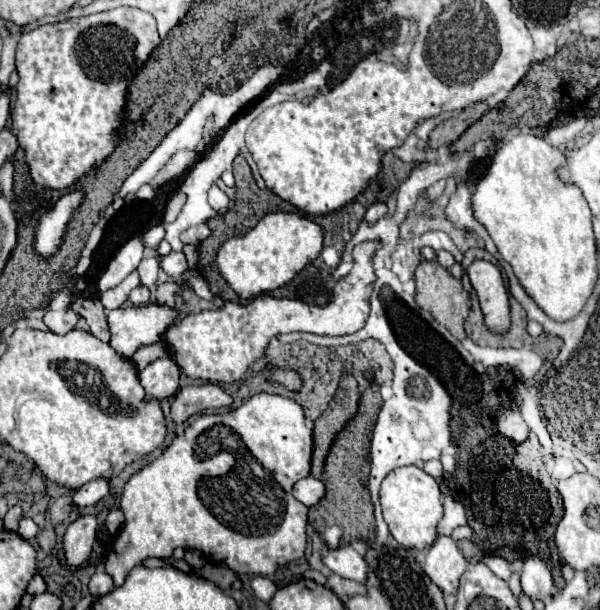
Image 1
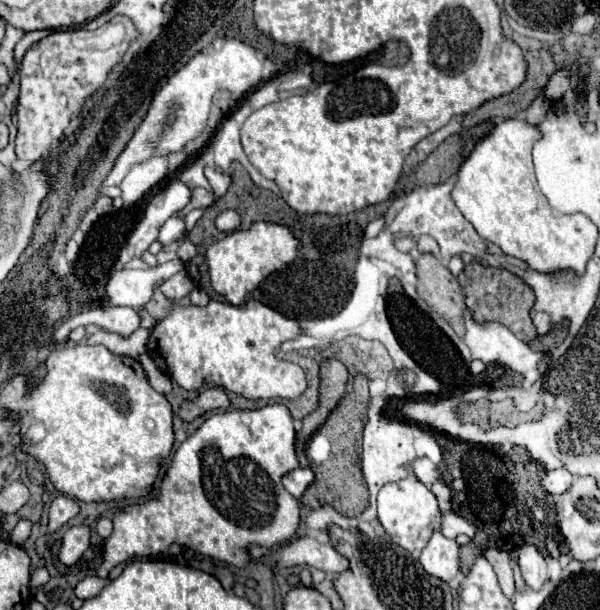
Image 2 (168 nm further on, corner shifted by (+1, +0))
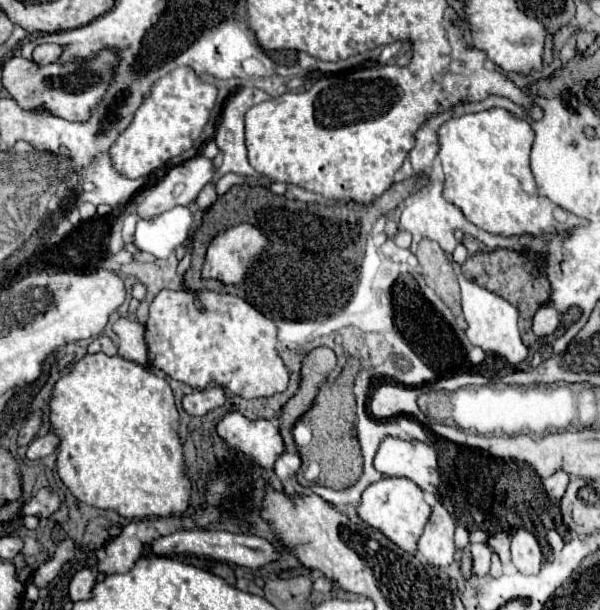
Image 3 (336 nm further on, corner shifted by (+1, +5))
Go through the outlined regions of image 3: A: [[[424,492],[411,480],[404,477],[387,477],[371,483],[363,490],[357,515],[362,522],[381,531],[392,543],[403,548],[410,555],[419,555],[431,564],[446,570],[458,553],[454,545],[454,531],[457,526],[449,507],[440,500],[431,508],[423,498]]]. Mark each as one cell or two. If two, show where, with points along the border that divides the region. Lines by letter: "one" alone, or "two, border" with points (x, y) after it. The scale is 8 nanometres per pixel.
A: two, border (432, 508), (417, 542), (418, 554)

